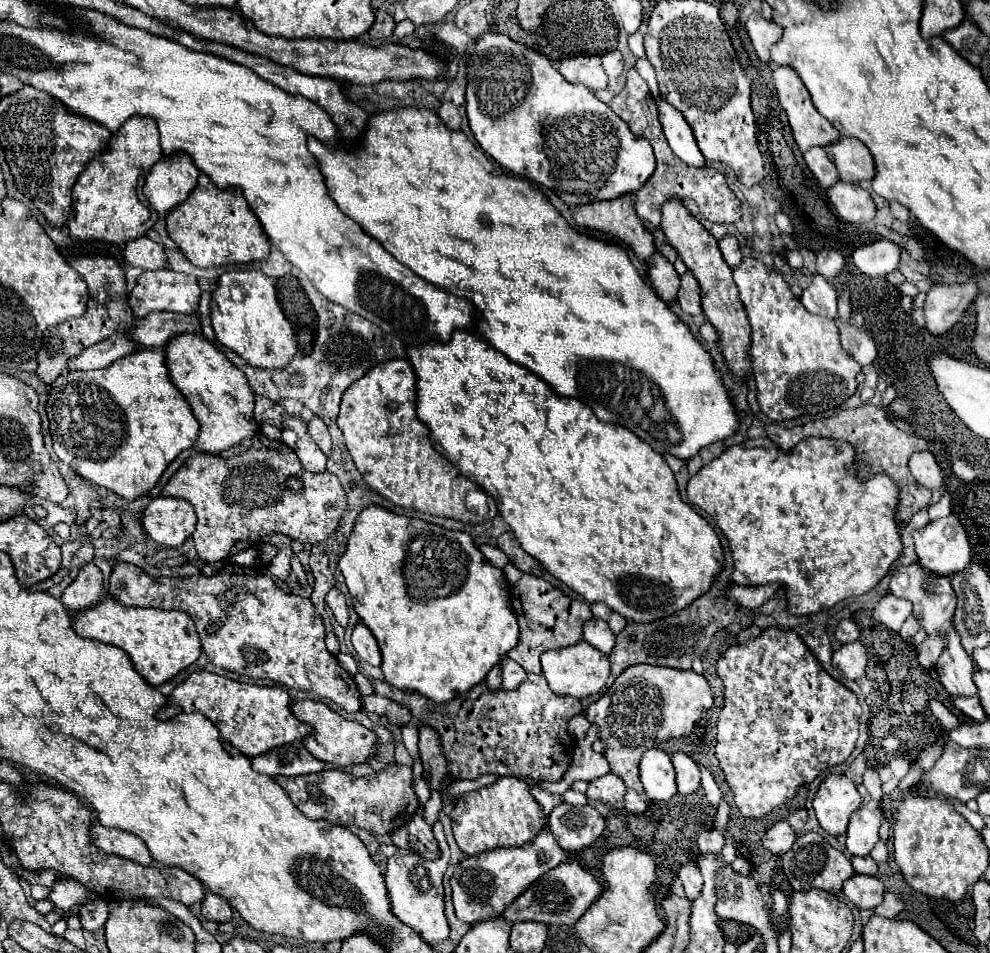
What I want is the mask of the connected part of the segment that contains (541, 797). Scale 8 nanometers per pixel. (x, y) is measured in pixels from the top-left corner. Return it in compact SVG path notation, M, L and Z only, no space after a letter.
M533 790L533 794L535 794L535 798L537 798L537 802L539 802L539 806L543 808L543 812L545 812L545 816L557 806L557 804L561 804L561 798L559 796L551 796L551 794L545 794L545 792L541 792L541 790Z

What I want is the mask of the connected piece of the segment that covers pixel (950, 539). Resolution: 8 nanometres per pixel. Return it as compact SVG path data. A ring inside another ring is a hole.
M951 514L931 520L925 528L913 532L915 552L923 568L951 576L971 564L971 544L958 518Z

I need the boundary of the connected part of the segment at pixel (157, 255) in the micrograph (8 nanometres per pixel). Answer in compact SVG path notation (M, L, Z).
M147 236L129 242L125 246L123 254L131 266L137 266L143 270L167 268L167 256L165 256L163 244L157 244L157 242L149 240Z

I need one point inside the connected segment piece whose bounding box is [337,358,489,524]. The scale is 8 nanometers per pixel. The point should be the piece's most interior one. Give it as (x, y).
(390, 448)

